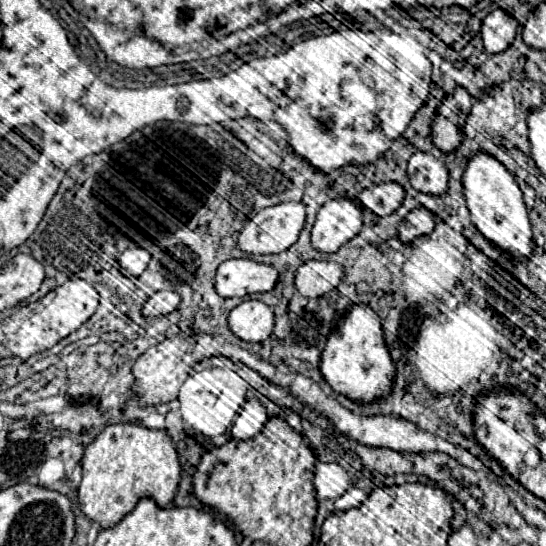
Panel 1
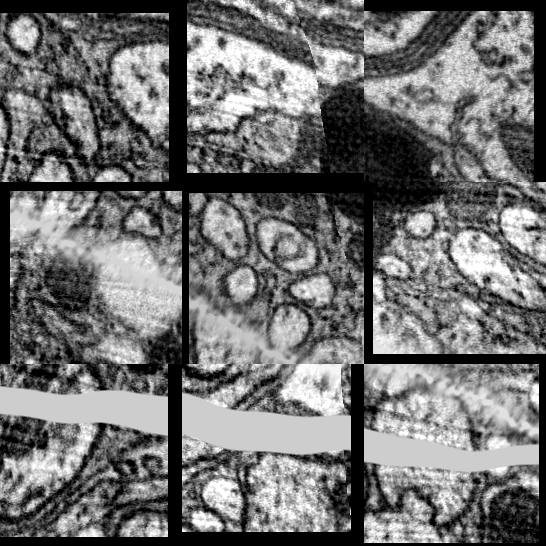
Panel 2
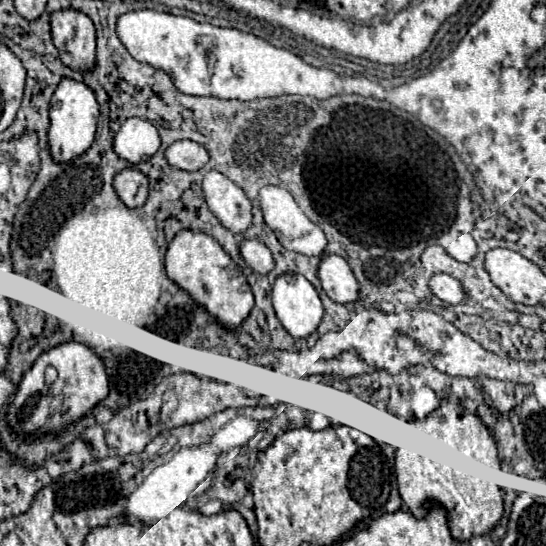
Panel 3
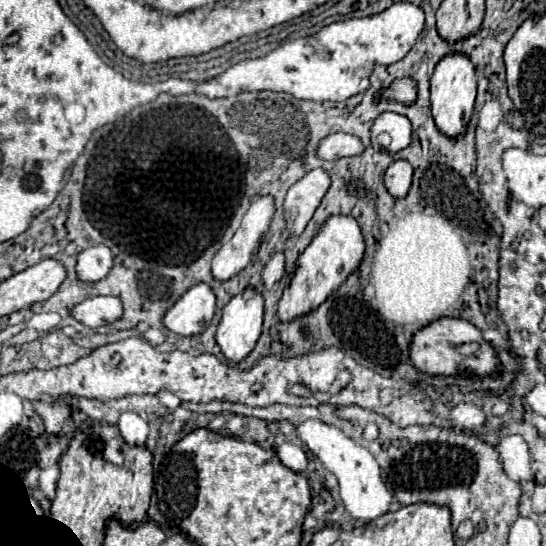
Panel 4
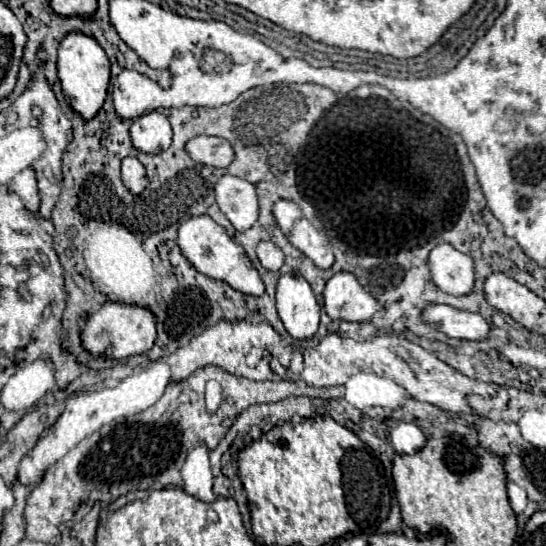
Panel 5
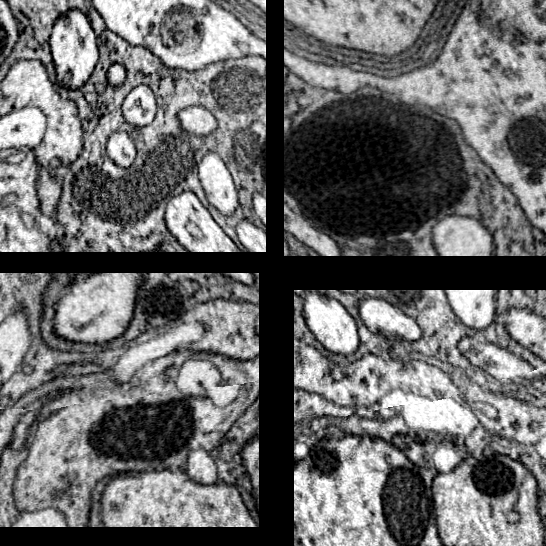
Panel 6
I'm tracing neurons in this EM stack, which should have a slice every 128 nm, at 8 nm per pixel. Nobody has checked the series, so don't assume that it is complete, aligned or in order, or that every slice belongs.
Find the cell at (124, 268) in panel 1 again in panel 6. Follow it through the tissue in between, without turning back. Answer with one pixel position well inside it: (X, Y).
(467, 250)

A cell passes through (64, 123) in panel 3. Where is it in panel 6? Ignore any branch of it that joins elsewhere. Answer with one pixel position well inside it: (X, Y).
(74, 48)

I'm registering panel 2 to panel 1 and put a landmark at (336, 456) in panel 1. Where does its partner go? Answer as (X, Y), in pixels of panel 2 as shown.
(217, 478)

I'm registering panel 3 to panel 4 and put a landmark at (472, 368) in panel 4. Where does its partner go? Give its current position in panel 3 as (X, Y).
(60, 390)

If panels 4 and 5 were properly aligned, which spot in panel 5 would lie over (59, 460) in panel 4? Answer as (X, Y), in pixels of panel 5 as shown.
(495, 473)

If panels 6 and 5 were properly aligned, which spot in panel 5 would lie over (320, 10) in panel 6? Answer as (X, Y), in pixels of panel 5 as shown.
(316, 12)

